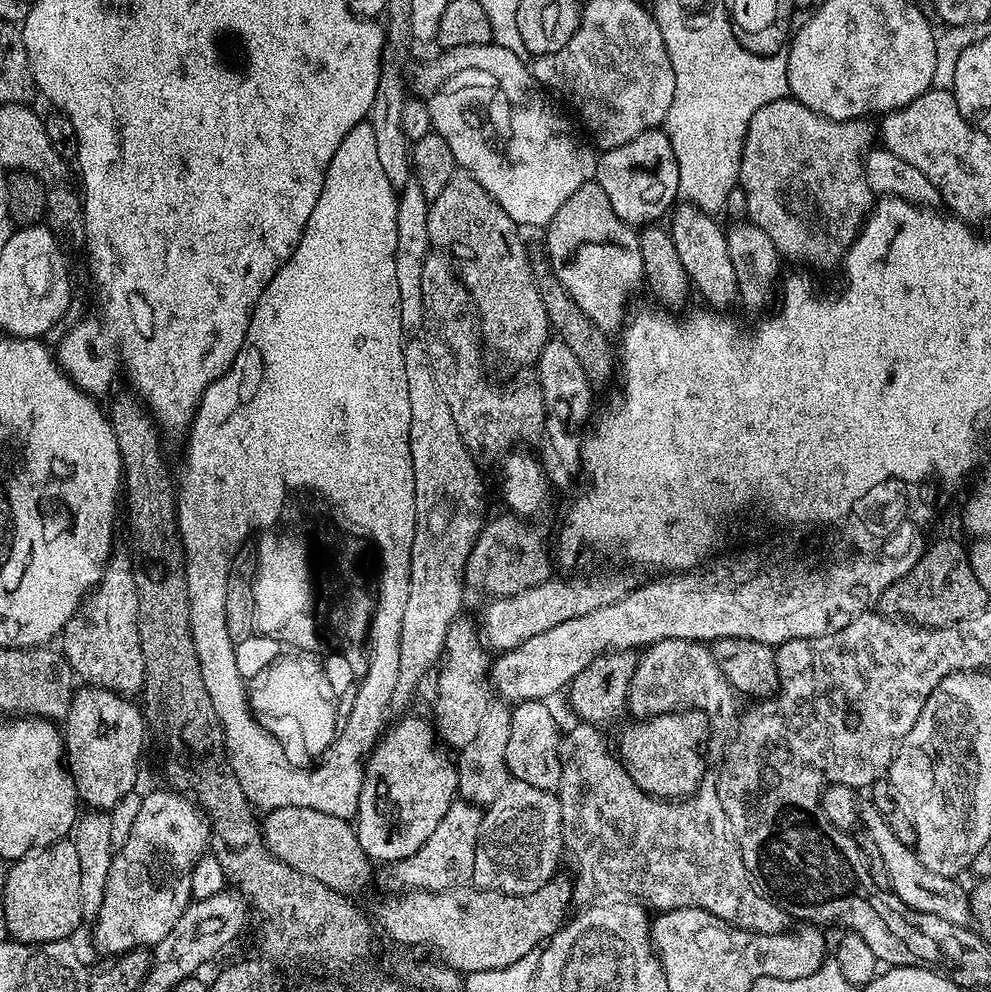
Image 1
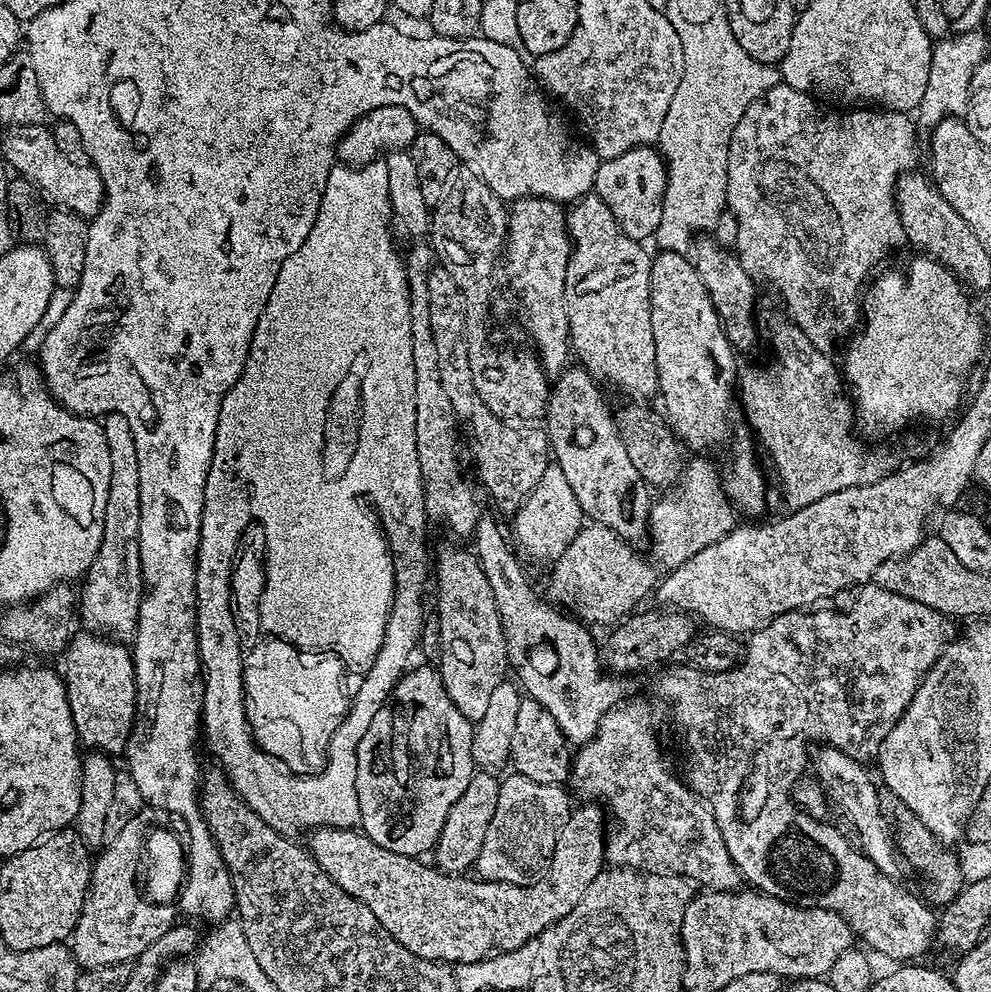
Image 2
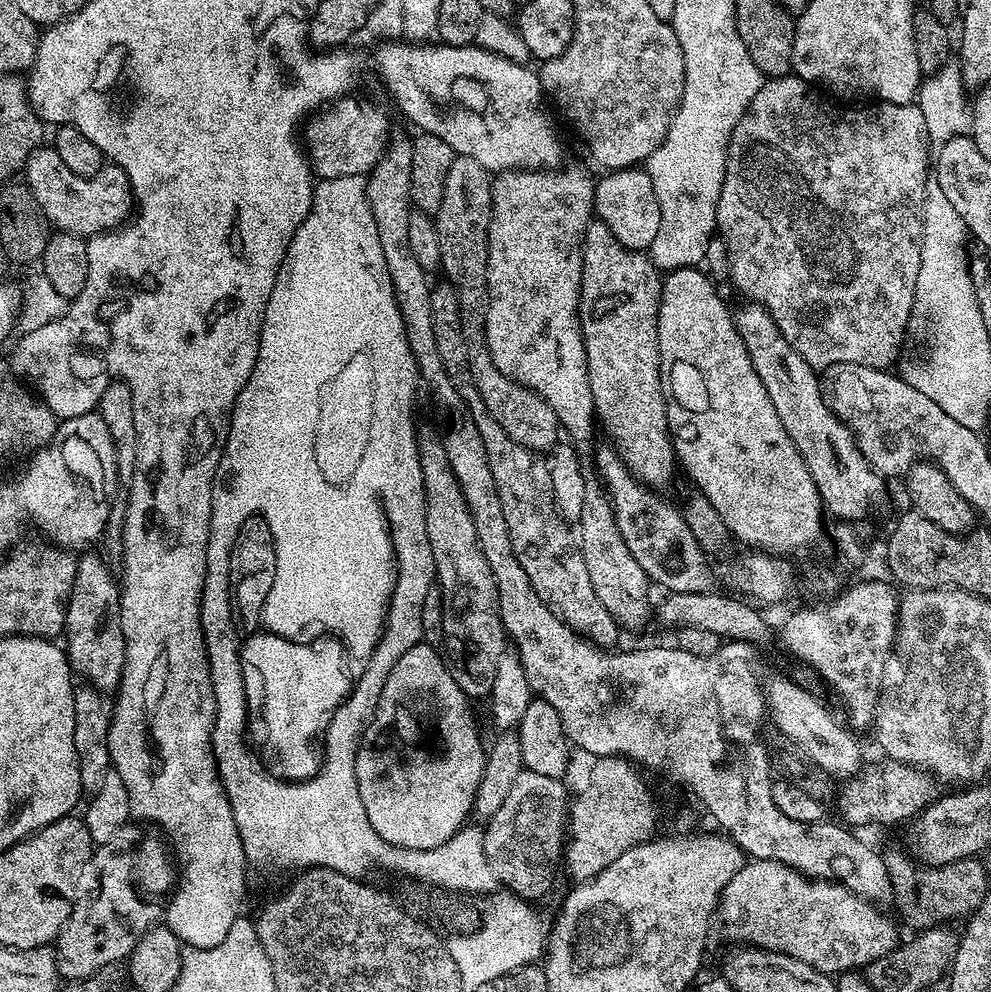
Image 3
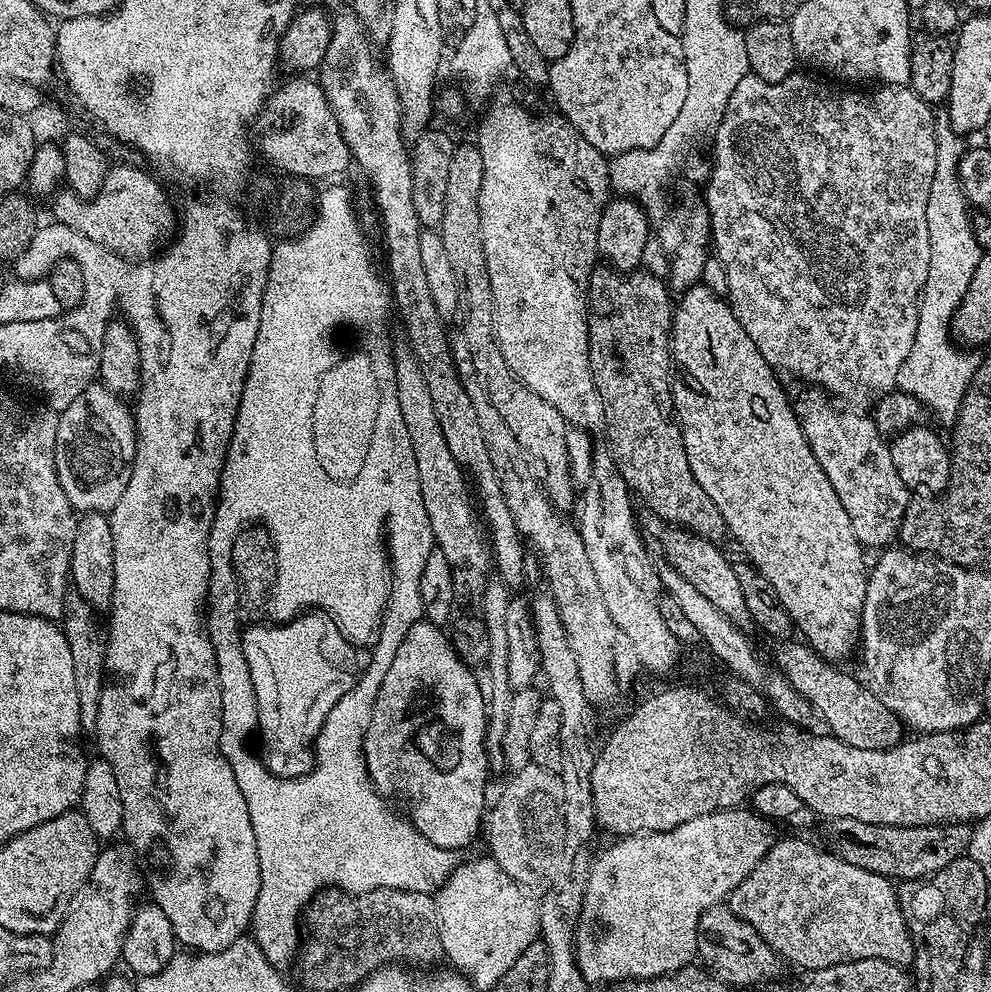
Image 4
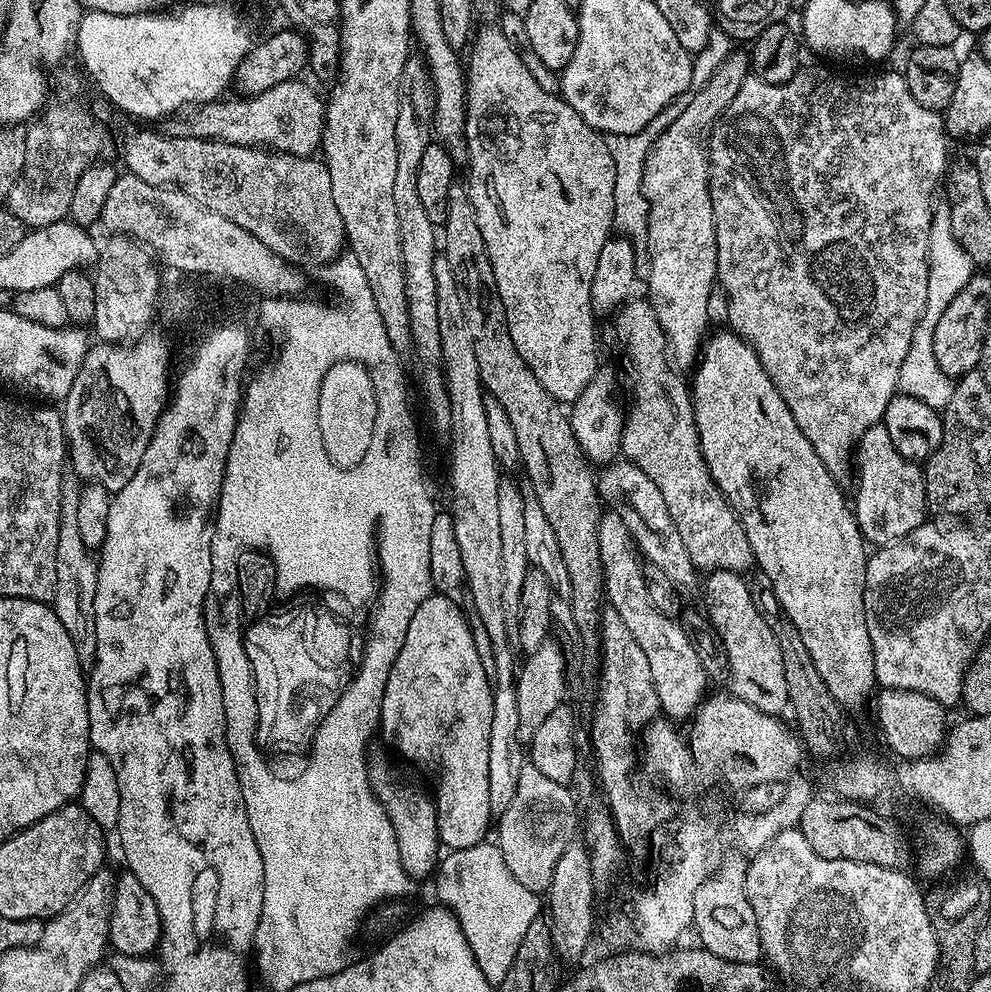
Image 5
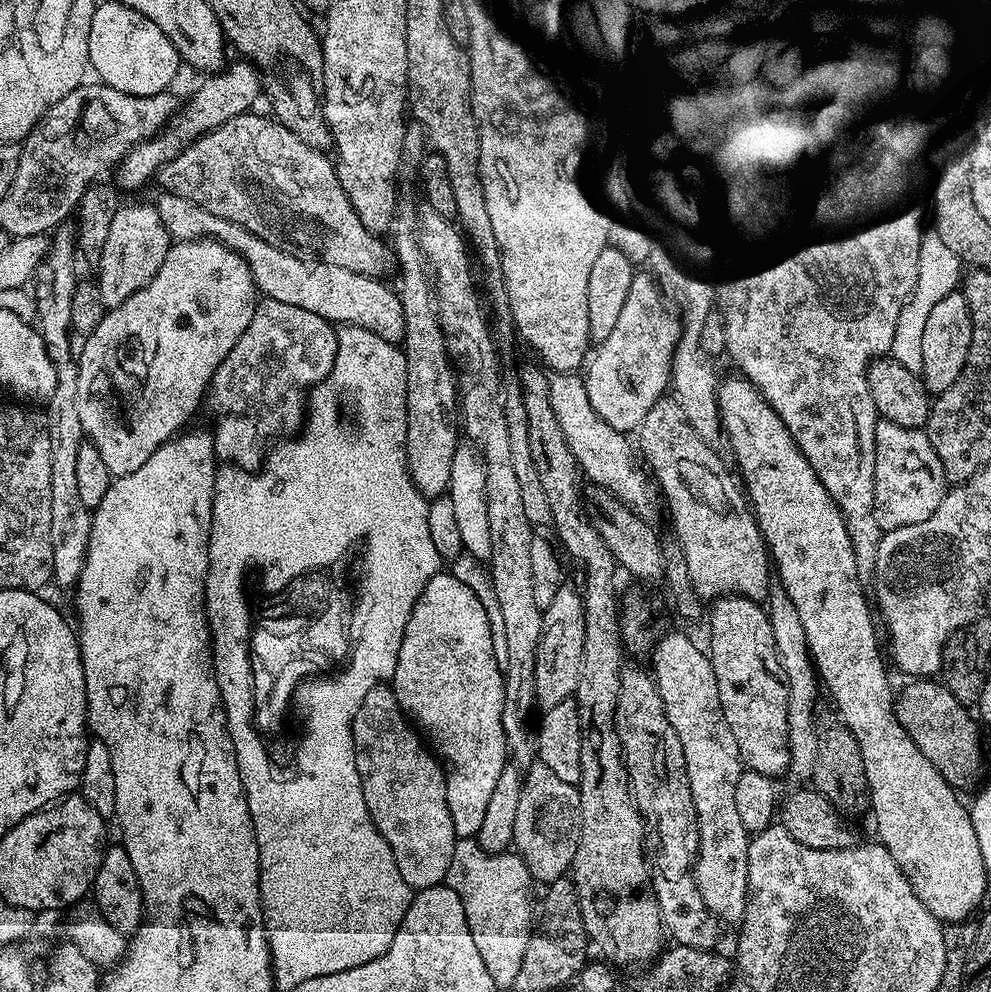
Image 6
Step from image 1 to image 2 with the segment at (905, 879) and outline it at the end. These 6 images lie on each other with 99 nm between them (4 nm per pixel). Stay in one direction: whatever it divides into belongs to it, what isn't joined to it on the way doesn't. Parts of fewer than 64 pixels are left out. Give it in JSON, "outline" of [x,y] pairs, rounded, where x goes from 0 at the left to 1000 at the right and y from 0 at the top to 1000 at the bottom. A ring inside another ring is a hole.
{"outline":[[[824,753],[821,758],[821,774],[822,770],[821,781],[831,791],[837,807],[843,814],[845,810],[846,814],[850,815],[861,833],[864,834],[872,862],[878,865],[878,869],[882,869],[882,873],[886,873],[886,877],[890,877],[890,881],[901,885],[907,884],[910,864],[904,855],[902,838],[900,839],[895,825],[892,824],[892,815],[888,811],[889,795],[886,793],[882,782],[882,787],[880,787],[879,780],[872,775],[875,773],[869,767],[858,764],[853,758],[845,754]]]}

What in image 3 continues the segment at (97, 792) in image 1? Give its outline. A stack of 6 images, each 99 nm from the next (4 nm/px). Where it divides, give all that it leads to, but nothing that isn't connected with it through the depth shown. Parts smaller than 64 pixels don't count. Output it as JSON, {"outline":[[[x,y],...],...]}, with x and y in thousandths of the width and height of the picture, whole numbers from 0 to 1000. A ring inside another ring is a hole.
{"outline":[[[97,554],[86,555],[77,566],[75,591],[69,604],[64,640],[69,641],[67,656],[74,678],[78,682],[86,681],[89,684],[86,686],[98,698],[109,700],[121,693],[127,663],[121,592],[118,586],[113,586],[113,577],[108,569],[110,566],[100,555],[93,555]]]}

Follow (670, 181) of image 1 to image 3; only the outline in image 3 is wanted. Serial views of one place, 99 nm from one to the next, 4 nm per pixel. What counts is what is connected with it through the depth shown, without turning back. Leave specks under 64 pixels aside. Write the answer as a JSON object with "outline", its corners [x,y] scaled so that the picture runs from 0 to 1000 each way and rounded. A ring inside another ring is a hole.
{"outline":[[[649,168],[623,169],[608,174],[606,181],[600,182],[599,204],[597,213],[600,221],[609,226],[628,248],[641,254],[650,254],[664,237],[664,228],[668,228],[668,212],[664,212],[664,196],[660,196],[660,183],[656,183],[656,175]]]}

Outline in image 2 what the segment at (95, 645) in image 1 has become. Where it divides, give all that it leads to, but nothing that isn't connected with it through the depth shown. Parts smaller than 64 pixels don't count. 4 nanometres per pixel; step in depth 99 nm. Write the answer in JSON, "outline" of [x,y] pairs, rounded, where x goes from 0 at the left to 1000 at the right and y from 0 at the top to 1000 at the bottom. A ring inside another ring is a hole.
{"outline":[[[118,415],[104,420],[103,430],[107,442],[107,454],[111,454],[111,494],[107,494],[107,514],[103,522],[103,546],[99,558],[83,582],[85,594],[79,597],[79,625],[90,637],[98,638],[114,647],[129,647],[137,640],[139,615],[145,602],[145,584],[139,554],[139,530],[143,510],[139,494],[139,450],[135,450],[135,433],[127,421]]]}

